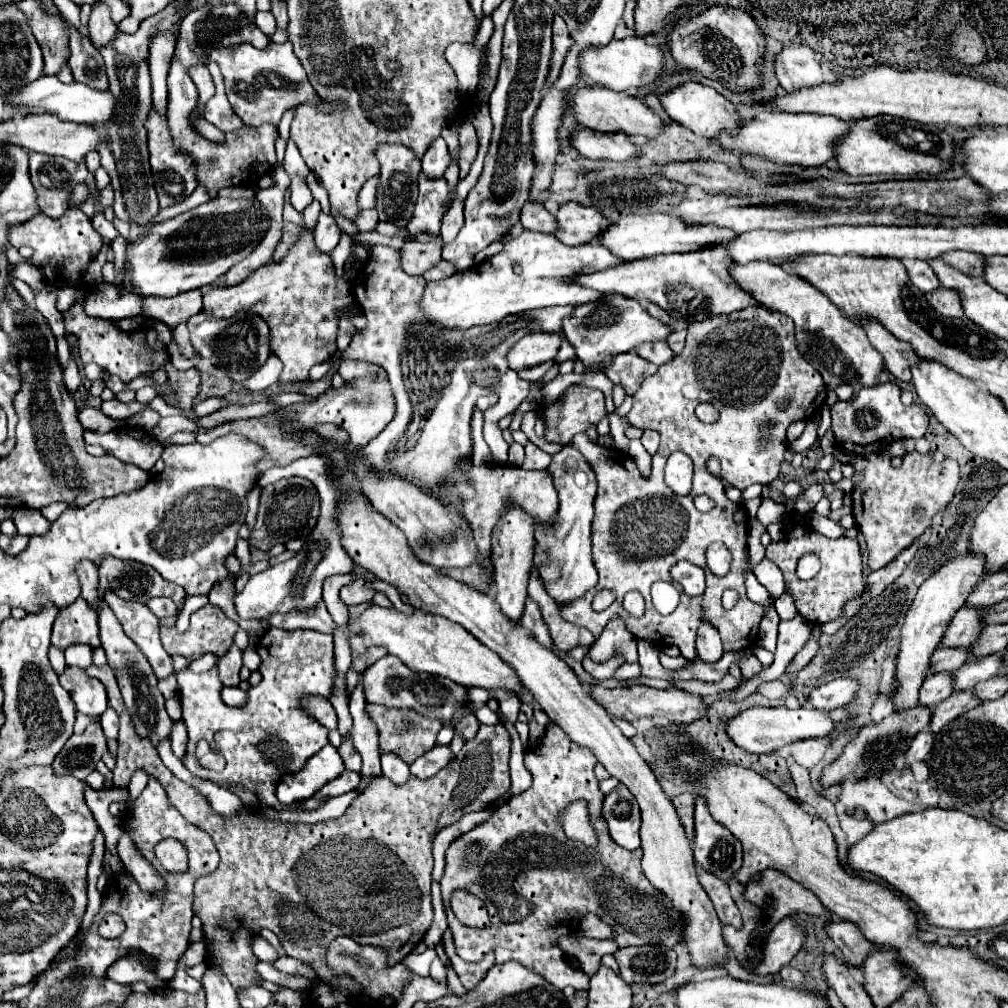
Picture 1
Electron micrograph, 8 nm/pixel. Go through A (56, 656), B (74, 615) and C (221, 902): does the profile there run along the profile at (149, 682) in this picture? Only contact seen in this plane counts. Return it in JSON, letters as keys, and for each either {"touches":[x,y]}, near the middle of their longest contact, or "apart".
{"A":"apart","B":{"touches":[97,617]},"C":{"touches":[126,707]}}

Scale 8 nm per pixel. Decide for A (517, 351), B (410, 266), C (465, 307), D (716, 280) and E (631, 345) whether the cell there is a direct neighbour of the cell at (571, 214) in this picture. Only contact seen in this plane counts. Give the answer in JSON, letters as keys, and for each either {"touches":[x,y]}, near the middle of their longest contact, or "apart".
{"A":"apart","B":"apart","C":{"touches":[571,245]},"D":"apart","E":"apart"}

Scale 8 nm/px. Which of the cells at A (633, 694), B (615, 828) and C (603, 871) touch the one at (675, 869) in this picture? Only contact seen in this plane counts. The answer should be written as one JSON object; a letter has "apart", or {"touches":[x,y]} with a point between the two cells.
{"A":{"touches":[597,701]},"B":{"touches":[633,800]},"C":{"touches":[663,894]}}

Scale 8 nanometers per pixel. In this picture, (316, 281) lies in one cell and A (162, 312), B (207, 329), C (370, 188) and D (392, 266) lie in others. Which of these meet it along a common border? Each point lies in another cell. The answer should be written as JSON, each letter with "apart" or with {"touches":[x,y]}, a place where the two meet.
{"A":{"touches":[202,303]},"B":{"touches":[249,312]},"C":"apart","D":{"touches":[353,293]}}

